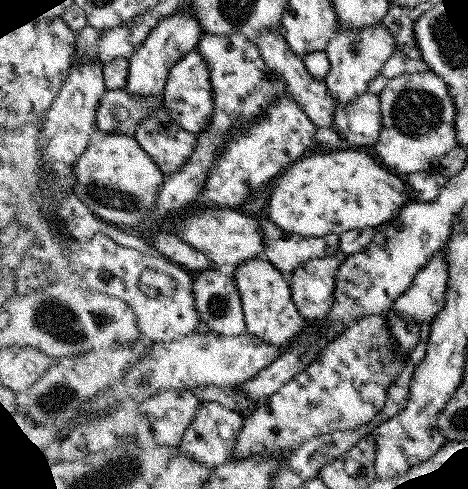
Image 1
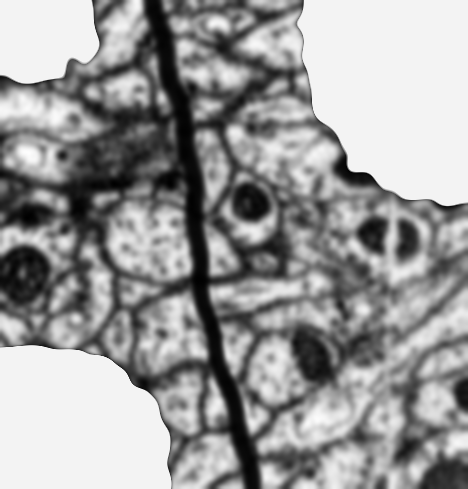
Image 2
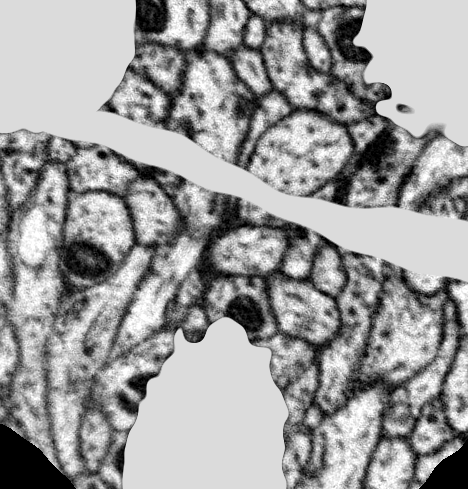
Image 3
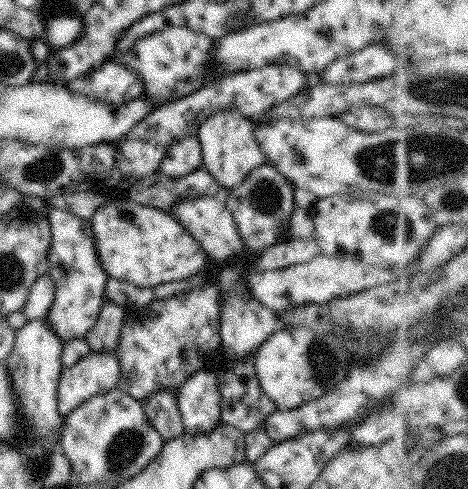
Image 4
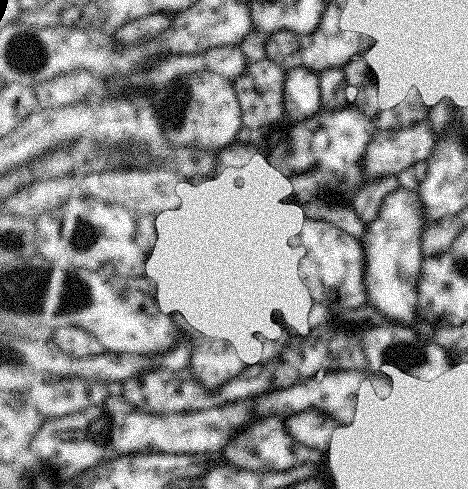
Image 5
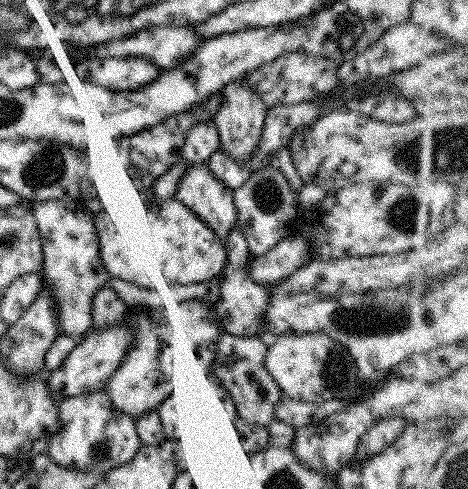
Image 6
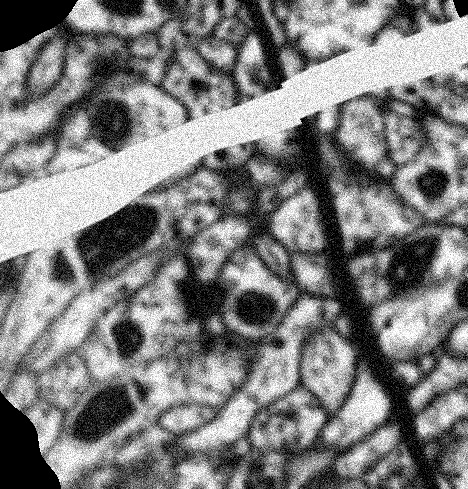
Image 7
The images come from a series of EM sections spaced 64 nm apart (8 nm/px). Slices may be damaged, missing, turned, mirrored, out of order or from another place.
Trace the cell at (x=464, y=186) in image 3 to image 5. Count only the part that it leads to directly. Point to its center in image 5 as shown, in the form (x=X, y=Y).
(x=317, y=431)

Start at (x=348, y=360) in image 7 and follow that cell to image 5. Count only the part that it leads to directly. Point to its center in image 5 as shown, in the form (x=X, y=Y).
(x=218, y=352)

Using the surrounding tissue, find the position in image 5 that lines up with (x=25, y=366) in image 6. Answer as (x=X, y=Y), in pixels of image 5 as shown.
(x=447, y=170)

